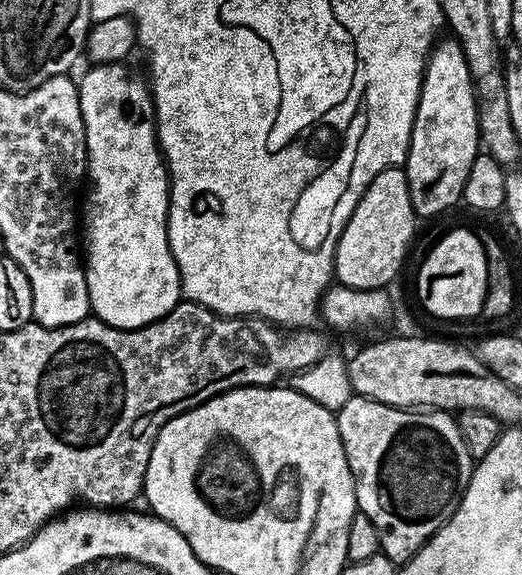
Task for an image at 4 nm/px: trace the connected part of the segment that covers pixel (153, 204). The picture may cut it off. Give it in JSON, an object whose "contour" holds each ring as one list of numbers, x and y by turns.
{"contour":[[109,62,103,66,97,64,91,65,90,71,87,72,83,78,80,78,78,82,78,95,80,96,80,112,84,116,84,128,86,129,86,156,88,159,88,190,90,186,90,195,85,195,84,205,80,210,80,226,84,231,84,265,86,267,86,283,88,284,88,296,90,297,90,308,93,317,99,318,101,322,106,322,109,326,115,326,121,330,138,330,141,326,147,326,152,324,156,320,160,320,163,316,170,311,170,309,178,305,180,299,183,297,182,293,182,277,178,271,178,265,176,260,172,256,170,251,170,241,168,240,168,228,166,227,166,221,168,220,168,212,170,211,170,171,166,168,166,160,162,156,162,147,158,144,158,127,156,125,156,119,154,117,154,96,150,92,149,85,145,81,142,82,138,79,138,74,134,70,129,70,129,65,120,62]]}

